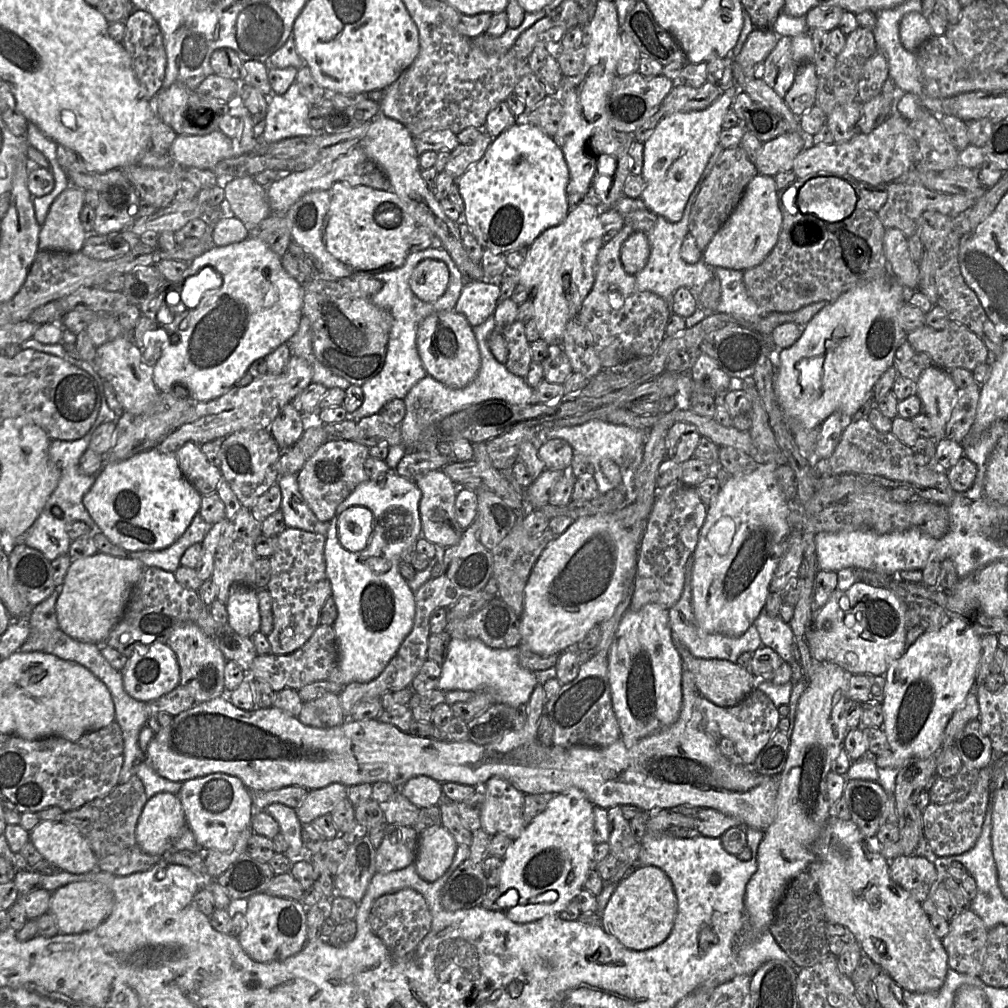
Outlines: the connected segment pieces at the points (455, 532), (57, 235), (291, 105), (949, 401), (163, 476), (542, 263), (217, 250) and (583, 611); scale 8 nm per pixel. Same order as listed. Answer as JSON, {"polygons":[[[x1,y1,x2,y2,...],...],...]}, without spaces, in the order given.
{"polygons":[[[433,470,425,473,415,481,421,491,419,505,422,537,436,544,439,548,456,545,465,529,462,529,455,516,455,501,459,487,442,470]],[[70,184,52,202,39,232,39,250,81,251,87,232,80,221,85,190]],[[295,82,281,95,271,93,265,96,268,97,268,107,265,129,260,137,263,143,271,144,285,138,317,134,307,119,311,104,300,93]],[[934,364,925,368,917,381,917,395,932,422,936,440,945,438,945,428,958,397,958,387,949,372]],[[155,448,133,457,106,464,83,497,83,504,95,521,97,529,115,545,126,551,161,550,172,545,189,527,199,512,202,495,183,475,175,453,163,453]],[[590,204,572,206,560,224,543,231,528,247,519,268,507,267,504,273,504,276,516,276,518,283,526,287,528,300,533,303,533,320,540,338,548,345,562,346,567,324,577,317,593,287,597,256,604,244,600,212,601,209]],[[249,236,245,240,232,243,226,246,215,246,211,250,196,257,184,272,184,277,198,274,204,267,210,266,219,272,222,276,222,284,219,288,210,289,203,293,199,303,194,308,187,308,180,314,174,315,172,320,166,324,159,324,155,329,145,335,145,343,142,349,142,358,146,366,150,368,150,373,160,392,170,392,175,384,185,385,189,391,189,399,195,403,201,401,210,401,229,392,235,383,241,379,248,371,250,365,260,358,265,358,269,353,281,344,287,343,288,340,297,332,300,319,303,315,303,286,297,279,290,276,281,264,280,257,262,240]],[[598,513,595,515,580,516,574,519,573,523,562,534,557,535,556,538,546,546,529,575,524,589,523,612,520,616,521,643,526,645,531,651,540,655,559,655,568,649,576,648,576,644,581,641,594,626,600,625,603,621,608,619,624,599,630,581,634,580,635,582,638,548,643,532,644,524,635,524,630,529,626,529,615,520,613,513]]]}

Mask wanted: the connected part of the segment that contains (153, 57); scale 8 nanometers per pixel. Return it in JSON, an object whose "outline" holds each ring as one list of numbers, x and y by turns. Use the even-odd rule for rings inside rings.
{"outline":[[134,9,124,20,125,33,122,44,128,52,135,76,139,82,142,96,153,101,165,76,166,52,160,27,154,17,144,10]]}

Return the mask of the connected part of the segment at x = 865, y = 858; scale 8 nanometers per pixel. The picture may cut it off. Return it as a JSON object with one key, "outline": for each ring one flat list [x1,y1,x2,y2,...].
{"outline":[[831,818,813,845,814,860,807,871,815,879,827,923,840,924,848,929,860,945,862,953,888,973,904,990,931,992,939,990,948,972,948,955,942,941,936,937,921,904,906,890,895,884,889,875,889,861,870,850,852,821]]}

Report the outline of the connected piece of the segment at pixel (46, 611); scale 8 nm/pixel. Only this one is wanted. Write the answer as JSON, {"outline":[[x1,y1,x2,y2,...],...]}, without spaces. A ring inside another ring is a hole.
{"outline":[[60,587,45,600,37,604,28,616,30,633,19,648,20,652,43,651,54,631,59,626,56,616,56,601]]}

